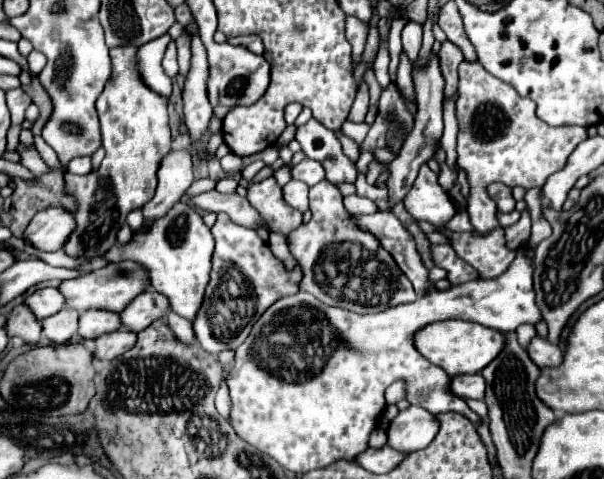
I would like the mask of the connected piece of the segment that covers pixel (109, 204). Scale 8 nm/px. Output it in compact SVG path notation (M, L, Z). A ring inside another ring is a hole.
M114 47L114 49L110 49L110 59L112 59L112 69L114 69L114 79L110 79L110 83L106 85L106 89L104 89L104 93L98 97L98 103L96 103L96 109L98 109L98 115L100 115L100 125L102 125L102 145L104 145L104 149L106 149L106 157L102 159L102 165L96 169L96 171L92 171L92 173L88 173L88 175L64 175L64 189L66 189L66 193L68 195L72 195L74 197L74 201L76 201L76 211L74 211L74 219L76 219L76 229L70 233L70 237L68 237L68 241L64 243L64 253L66 255L70 255L70 257L78 257L78 259L94 259L94 257L104 257L106 255L106 251L116 243L116 233L120 231L120 227L126 223L126 215L130 213L130 211L134 211L134 209L142 209L144 205L146 205L146 201L150 201L152 197L154 197L154 191L156 191L156 171L158 171L158 167L160 167L160 161L162 161L162 157L170 151L170 127L168 127L168 111L166 111L166 97L162 97L162 95L158 95L158 93L154 93L154 91L150 91L144 83L142 83L142 79L140 79L140 75L138 75L138 71L136 71L136 67L134 67L134 63L136 63L136 49L134 47Z

